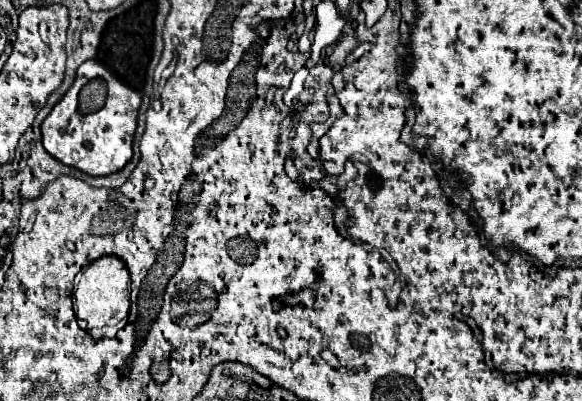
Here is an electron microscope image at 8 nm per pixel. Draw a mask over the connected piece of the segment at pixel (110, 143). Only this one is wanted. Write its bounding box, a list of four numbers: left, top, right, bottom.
[40,61,144,175]

